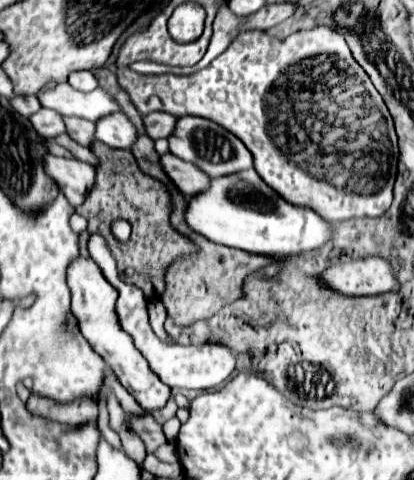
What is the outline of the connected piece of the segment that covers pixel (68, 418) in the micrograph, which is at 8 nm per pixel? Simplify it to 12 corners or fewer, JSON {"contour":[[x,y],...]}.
{"contour":[[30,396],[28,410],[42,418],[86,426],[98,418],[90,398],[54,404]]}

